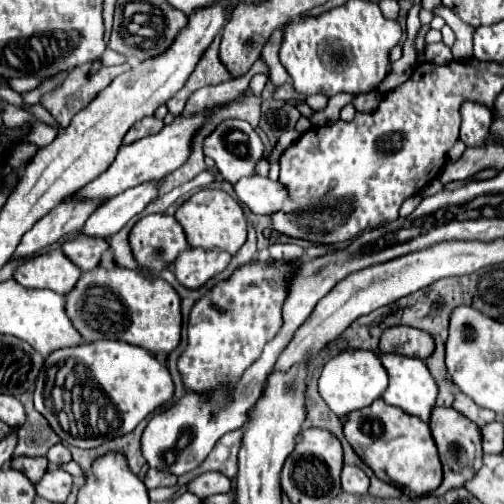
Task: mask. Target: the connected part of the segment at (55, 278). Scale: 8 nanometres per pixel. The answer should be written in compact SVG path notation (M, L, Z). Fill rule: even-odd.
M56 247L22 263L16 269L14 279L24 287L52 289L58 295L68 295L80 275L82 271L62 253L60 247Z

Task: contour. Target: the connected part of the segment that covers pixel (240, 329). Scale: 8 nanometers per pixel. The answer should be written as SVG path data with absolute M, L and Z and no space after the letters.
M252 261L240 267L228 281L218 283L194 305L188 323L188 349L178 359L178 369L182 373L186 389L210 393L218 385L234 385L240 379L242 371L256 361L266 341L270 341L282 325L282 303L286 297L286 279L290 271L292 265L284 265L278 261L272 261L268 265Z

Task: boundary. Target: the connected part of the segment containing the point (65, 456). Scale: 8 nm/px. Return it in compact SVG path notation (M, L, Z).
M56 443L54 447L50 447L50 449L48 449L46 459L48 459L50 463L54 463L54 465L60 465L60 463L70 461L72 457L70 457L70 451L68 451L68 447L66 447L64 443Z

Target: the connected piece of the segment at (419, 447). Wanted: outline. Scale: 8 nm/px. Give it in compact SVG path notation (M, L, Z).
M382 399L372 403L362 411L352 411L344 423L344 435L354 447L356 455L374 471L378 479L384 481L384 475L396 483L400 489L412 497L432 493L442 483L442 463L436 451L428 423L416 419Z

